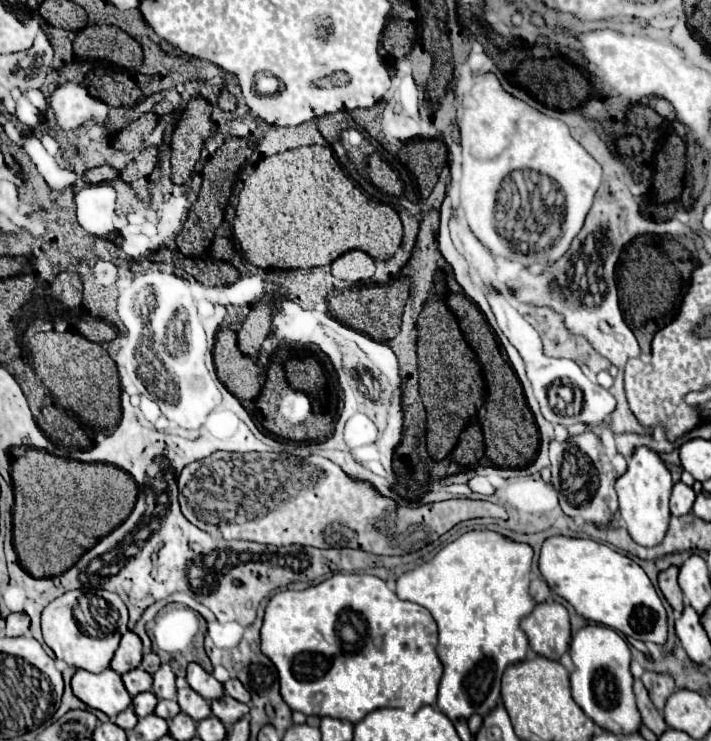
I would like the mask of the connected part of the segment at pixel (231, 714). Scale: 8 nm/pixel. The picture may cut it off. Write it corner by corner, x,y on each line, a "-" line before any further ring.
223,695
221,699
211,701
211,707
213,707
213,715
217,715
225,725
229,725
229,723
233,725
249,713
249,707
237,699
233,699
231,695

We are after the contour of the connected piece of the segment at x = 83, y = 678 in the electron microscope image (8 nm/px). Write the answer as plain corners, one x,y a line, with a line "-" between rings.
109,667
101,673
75,671
71,687
83,703
103,711
111,717
111,721
117,717
117,713
125,711
131,705
131,695
123,685
121,675

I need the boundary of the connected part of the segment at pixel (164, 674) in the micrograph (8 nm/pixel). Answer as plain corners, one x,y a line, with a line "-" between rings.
161,665
157,673
153,675
153,693
159,699
175,699
177,689
175,689
175,673
171,665

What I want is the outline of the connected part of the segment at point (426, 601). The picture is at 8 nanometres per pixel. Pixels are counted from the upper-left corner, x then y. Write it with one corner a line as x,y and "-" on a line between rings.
469,531
441,549
429,563
397,579
397,597
425,607
439,627
437,655
443,665
443,677
439,683
437,707
451,721
469,719
473,713
481,717
489,715
499,703
503,671
523,661
527,655
527,635
521,631
519,621
535,607
529,595
531,559
533,549
525,543
513,543
493,531

